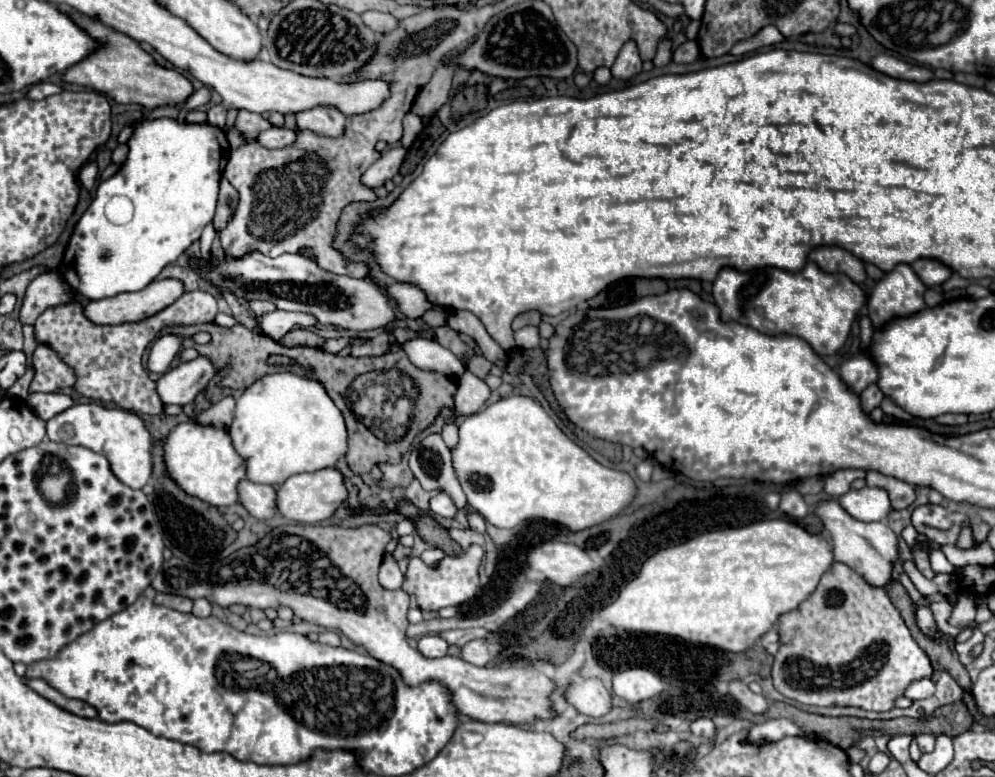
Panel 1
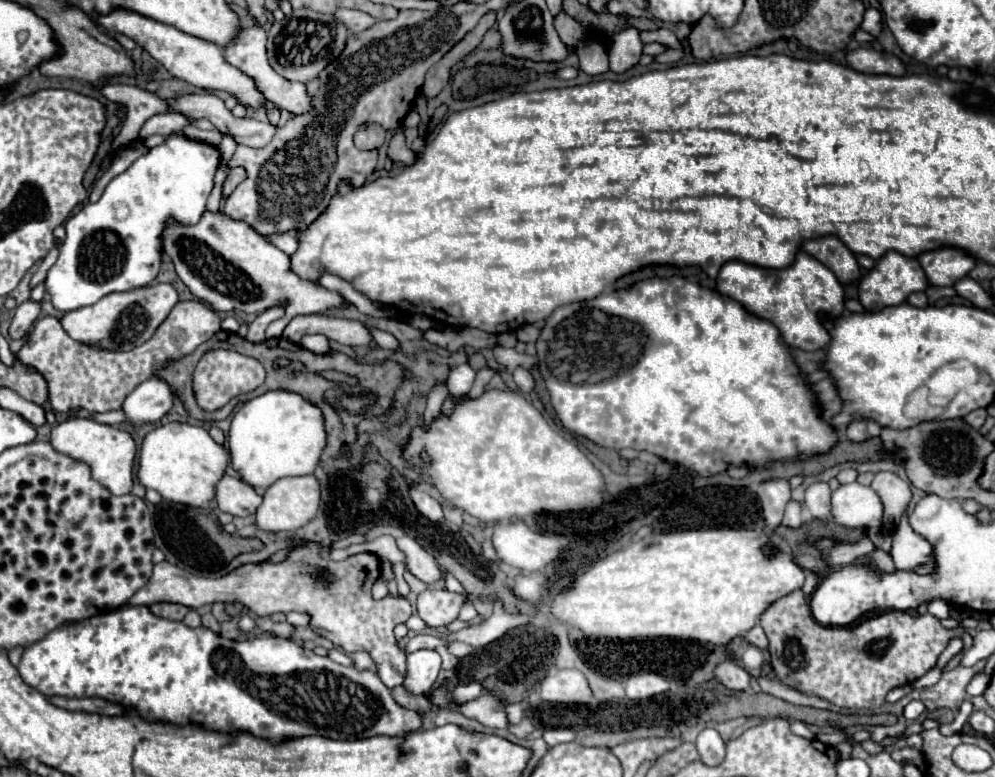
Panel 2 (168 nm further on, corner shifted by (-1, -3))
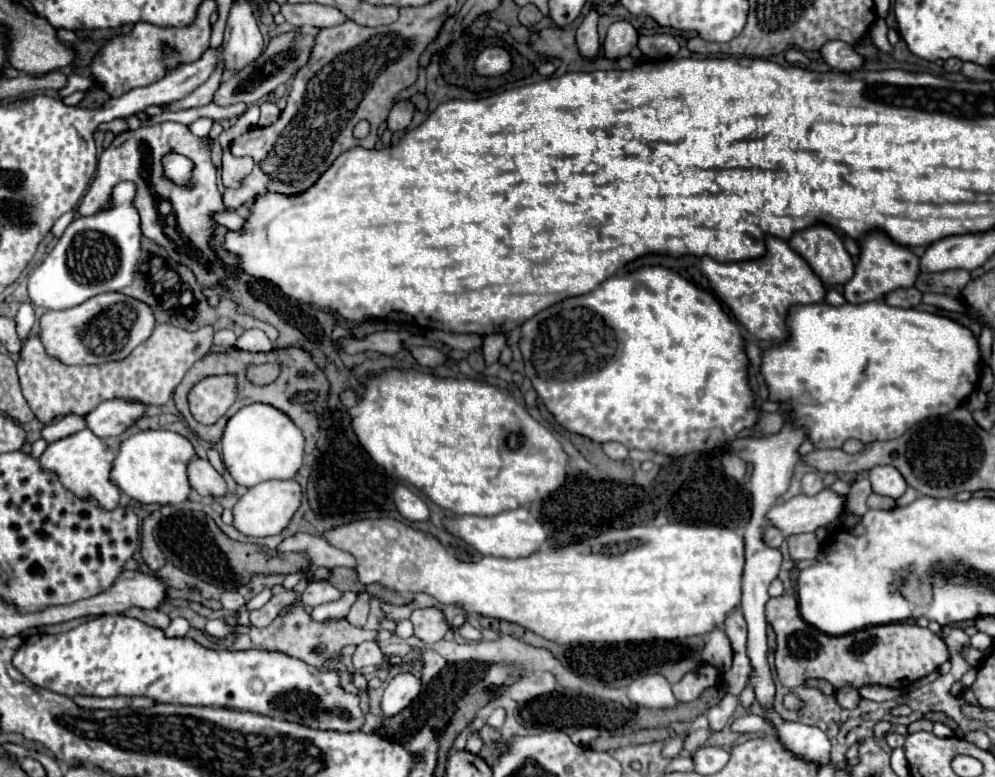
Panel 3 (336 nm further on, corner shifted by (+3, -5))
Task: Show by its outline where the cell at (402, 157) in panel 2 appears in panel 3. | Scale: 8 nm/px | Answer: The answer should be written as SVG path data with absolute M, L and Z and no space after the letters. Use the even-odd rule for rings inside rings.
M399 100L393 106L393 110L389 112L389 118L387 118L389 130L397 132L397 130L407 128L411 124L411 120L413 120L413 112L415 112L415 108L413 108L413 104L409 100Z

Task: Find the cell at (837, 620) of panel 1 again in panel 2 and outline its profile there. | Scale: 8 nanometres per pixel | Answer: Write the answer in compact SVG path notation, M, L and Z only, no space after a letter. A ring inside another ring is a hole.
M801 590L775 600L759 616L759 624L769 638L769 652L777 678L785 686L825 698L835 706L857 710L879 708L889 690L911 684L927 674L937 664L949 638L963 634L961 628L945 630L931 614L911 616L899 610L873 616L859 622L857 628L855 624L843 628L821 626L813 620Z

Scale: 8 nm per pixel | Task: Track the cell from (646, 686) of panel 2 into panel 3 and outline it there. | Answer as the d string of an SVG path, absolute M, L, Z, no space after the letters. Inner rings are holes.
M647 674L635 678L627 688L627 696L633 704L645 708L669 708L677 704L671 692L671 684L661 674Z

